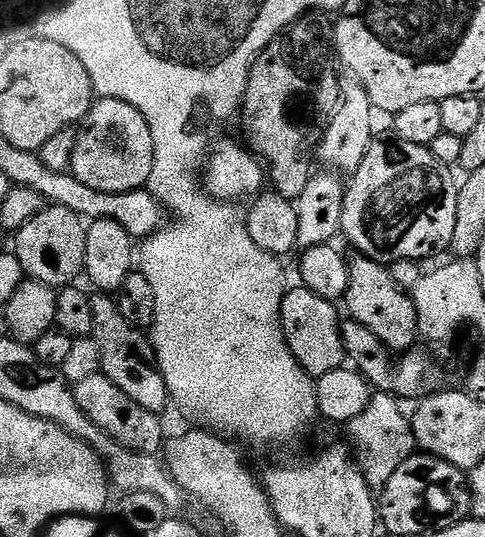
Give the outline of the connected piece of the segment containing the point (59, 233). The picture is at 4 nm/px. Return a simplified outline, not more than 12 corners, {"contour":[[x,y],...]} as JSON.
{"contour":[[47,205],[16,232],[33,281],[61,288],[83,273],[86,226]]}

